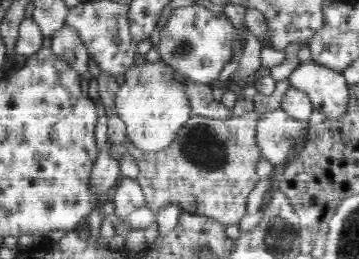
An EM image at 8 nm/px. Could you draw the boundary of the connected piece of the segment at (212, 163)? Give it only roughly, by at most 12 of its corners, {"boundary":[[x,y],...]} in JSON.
{"boundary":[[111,73],[107,137],[138,164],[156,213],[179,205],[225,227],[260,182],[261,115],[192,115],[167,148],[127,138]]}

